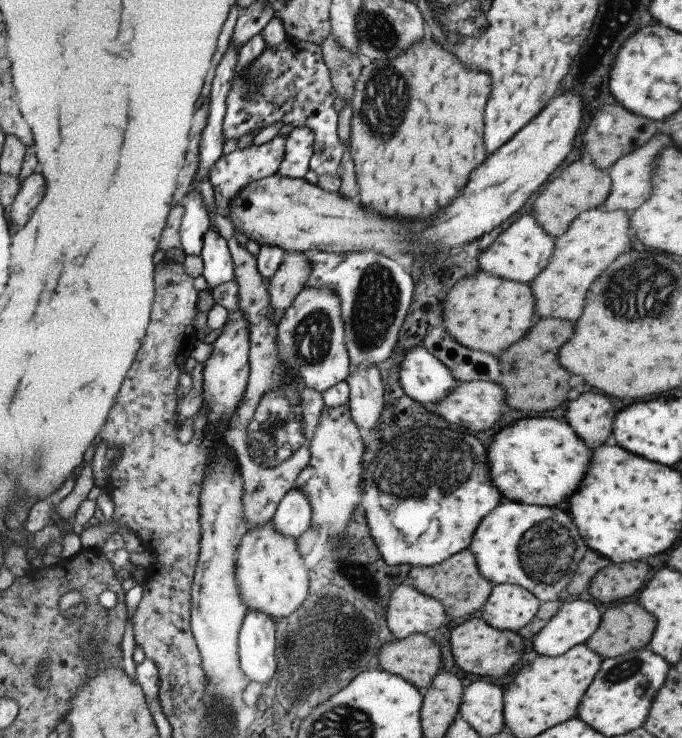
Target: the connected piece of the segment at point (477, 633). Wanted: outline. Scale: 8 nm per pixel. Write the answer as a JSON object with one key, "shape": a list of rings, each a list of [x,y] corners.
{"shape":[[[482,617],[468,619],[456,626],[450,633],[449,641],[453,659],[464,672],[496,679],[513,670],[528,645],[519,632],[493,628]]]}

